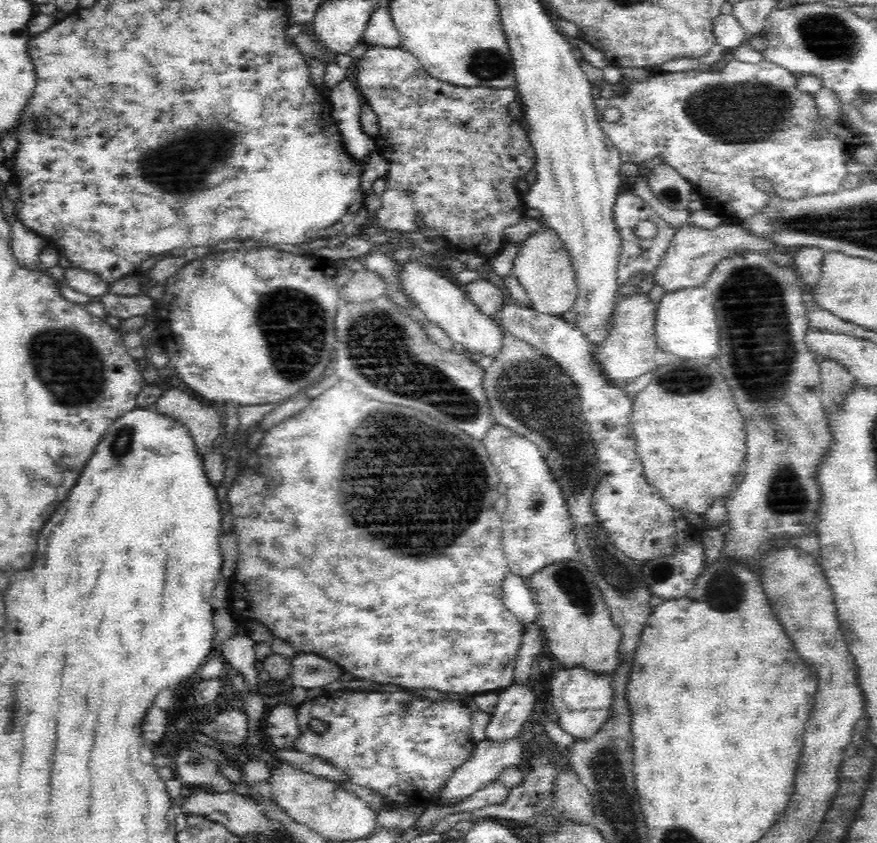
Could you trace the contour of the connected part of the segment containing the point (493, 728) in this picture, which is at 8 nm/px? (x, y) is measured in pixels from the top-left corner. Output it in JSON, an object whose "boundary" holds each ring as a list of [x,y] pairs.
{"boundary":[[[516,681],[496,690],[496,694],[498,704],[485,728],[484,739],[488,742],[514,740],[539,705],[538,696],[534,694],[528,682],[516,683]]]}

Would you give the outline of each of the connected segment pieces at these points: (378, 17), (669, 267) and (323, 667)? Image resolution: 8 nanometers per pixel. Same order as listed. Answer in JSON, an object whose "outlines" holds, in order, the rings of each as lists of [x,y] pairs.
{"outlines":[[[[388,7],[376,8],[367,22],[363,40],[368,46],[386,46],[400,49],[402,39],[392,22]]],[[[684,221],[675,229],[673,237],[662,255],[661,263],[653,272],[653,280],[656,286],[662,288],[666,293],[704,285],[707,276],[712,272],[713,266],[721,258],[736,253],[745,253],[746,251],[772,252],[775,249],[778,248],[768,244],[767,240],[761,240],[761,238],[747,232],[747,230],[742,230],[739,226],[722,223],[716,228],[712,228],[712,230],[707,230]]],[[[296,653],[291,658],[290,680],[300,688],[321,688],[340,679],[342,670],[337,664],[332,664],[316,654]]]]}

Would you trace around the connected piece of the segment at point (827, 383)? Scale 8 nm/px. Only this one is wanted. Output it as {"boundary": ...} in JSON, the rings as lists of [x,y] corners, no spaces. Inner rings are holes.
{"boundary":[[[830,357],[819,358],[820,382],[823,392],[822,403],[830,408],[834,404],[840,404],[846,396],[846,391],[852,388],[856,378],[850,374],[844,363],[840,363]]]}

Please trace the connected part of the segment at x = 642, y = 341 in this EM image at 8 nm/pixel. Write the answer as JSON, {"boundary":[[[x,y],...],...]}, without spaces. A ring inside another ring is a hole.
{"boundary":[[[631,288],[629,295],[618,299],[613,307],[605,337],[599,343],[590,344],[591,360],[612,387],[624,389],[628,382],[656,368],[655,308],[656,303],[650,300],[648,293]]]}

